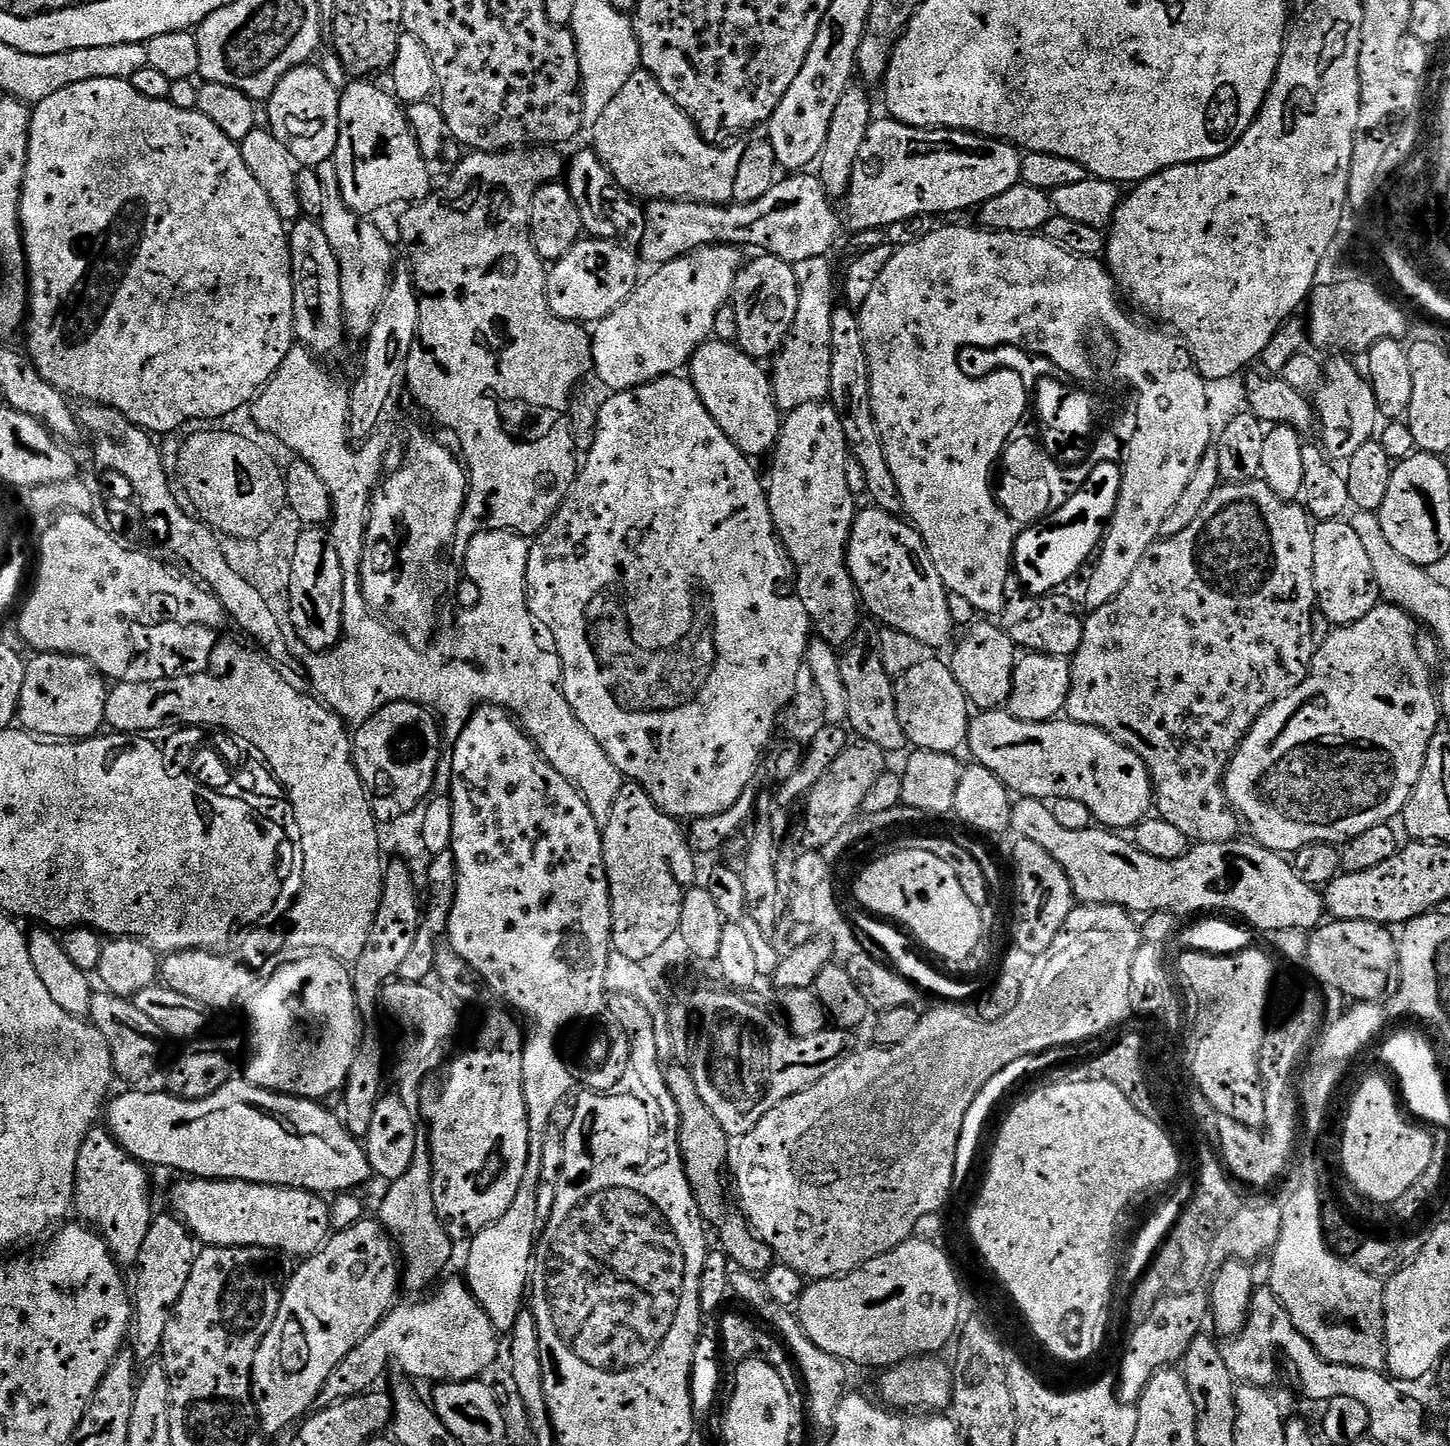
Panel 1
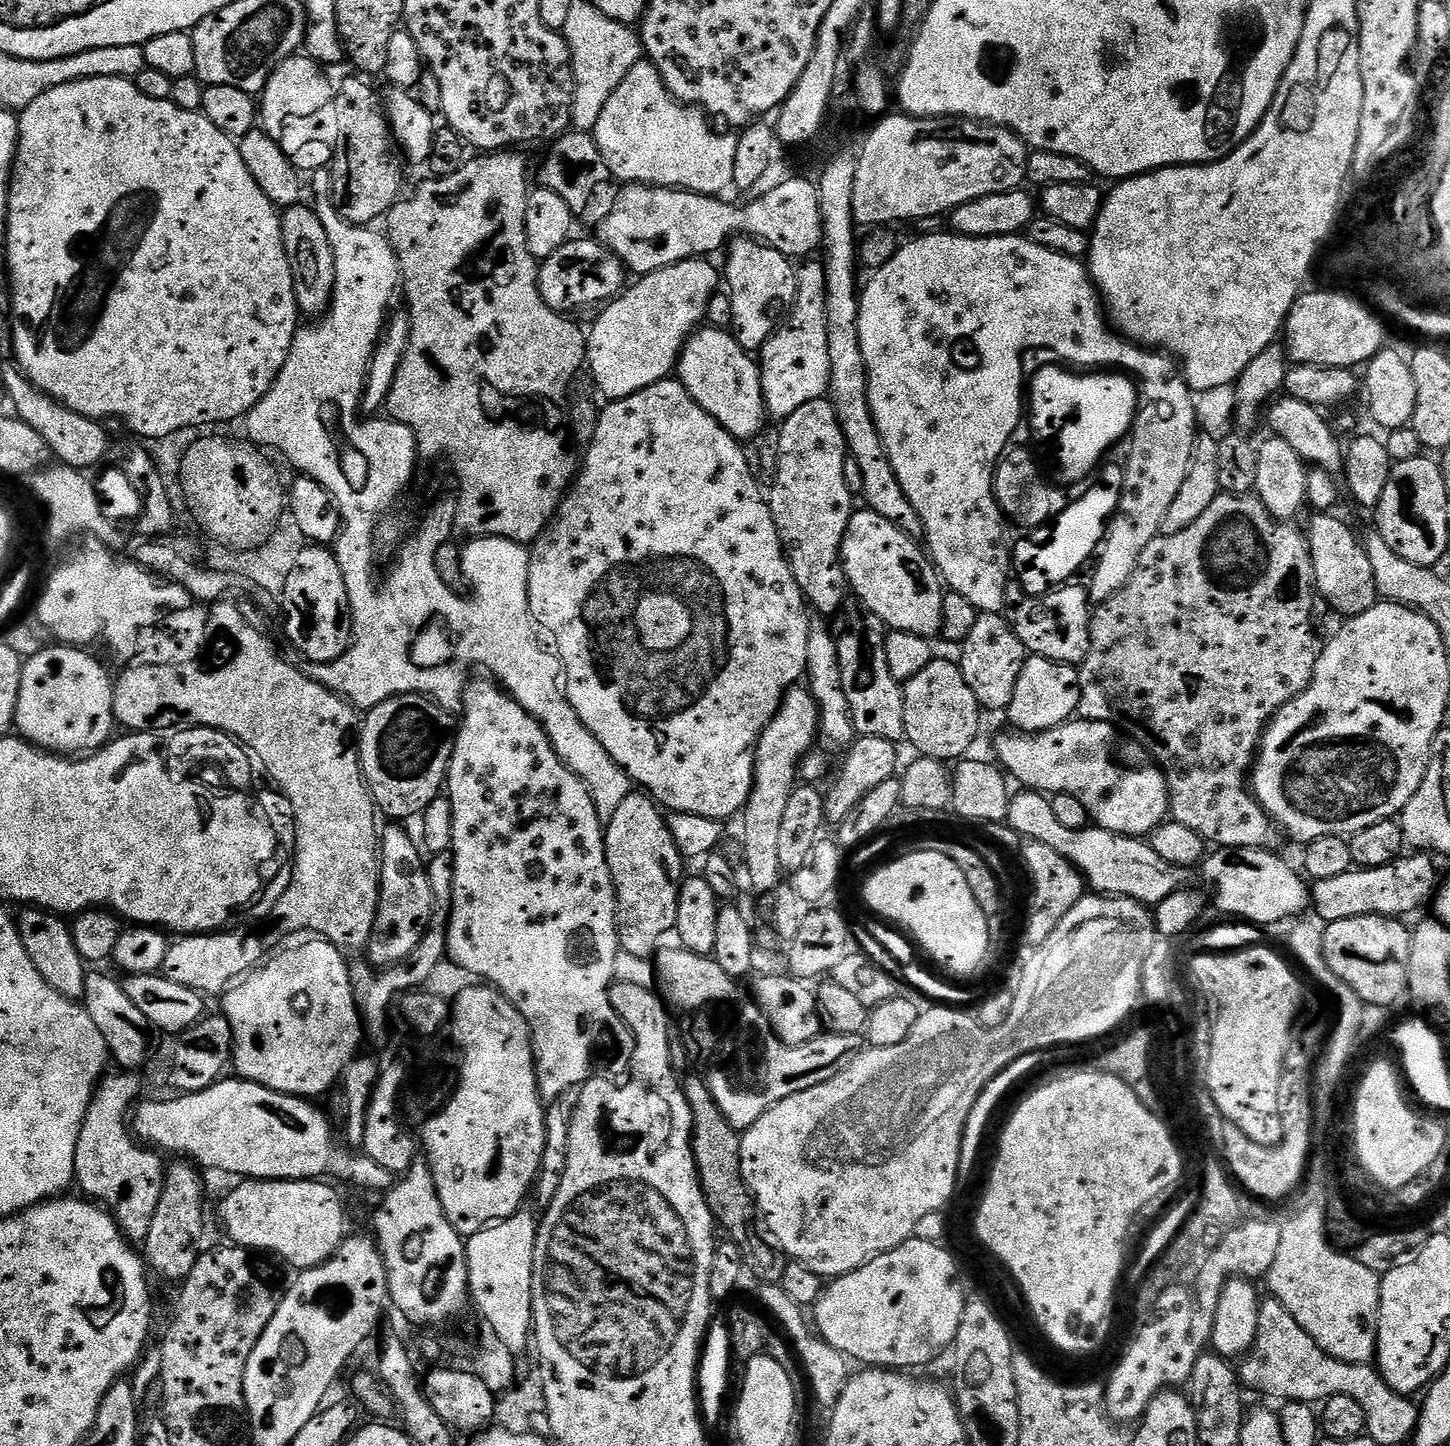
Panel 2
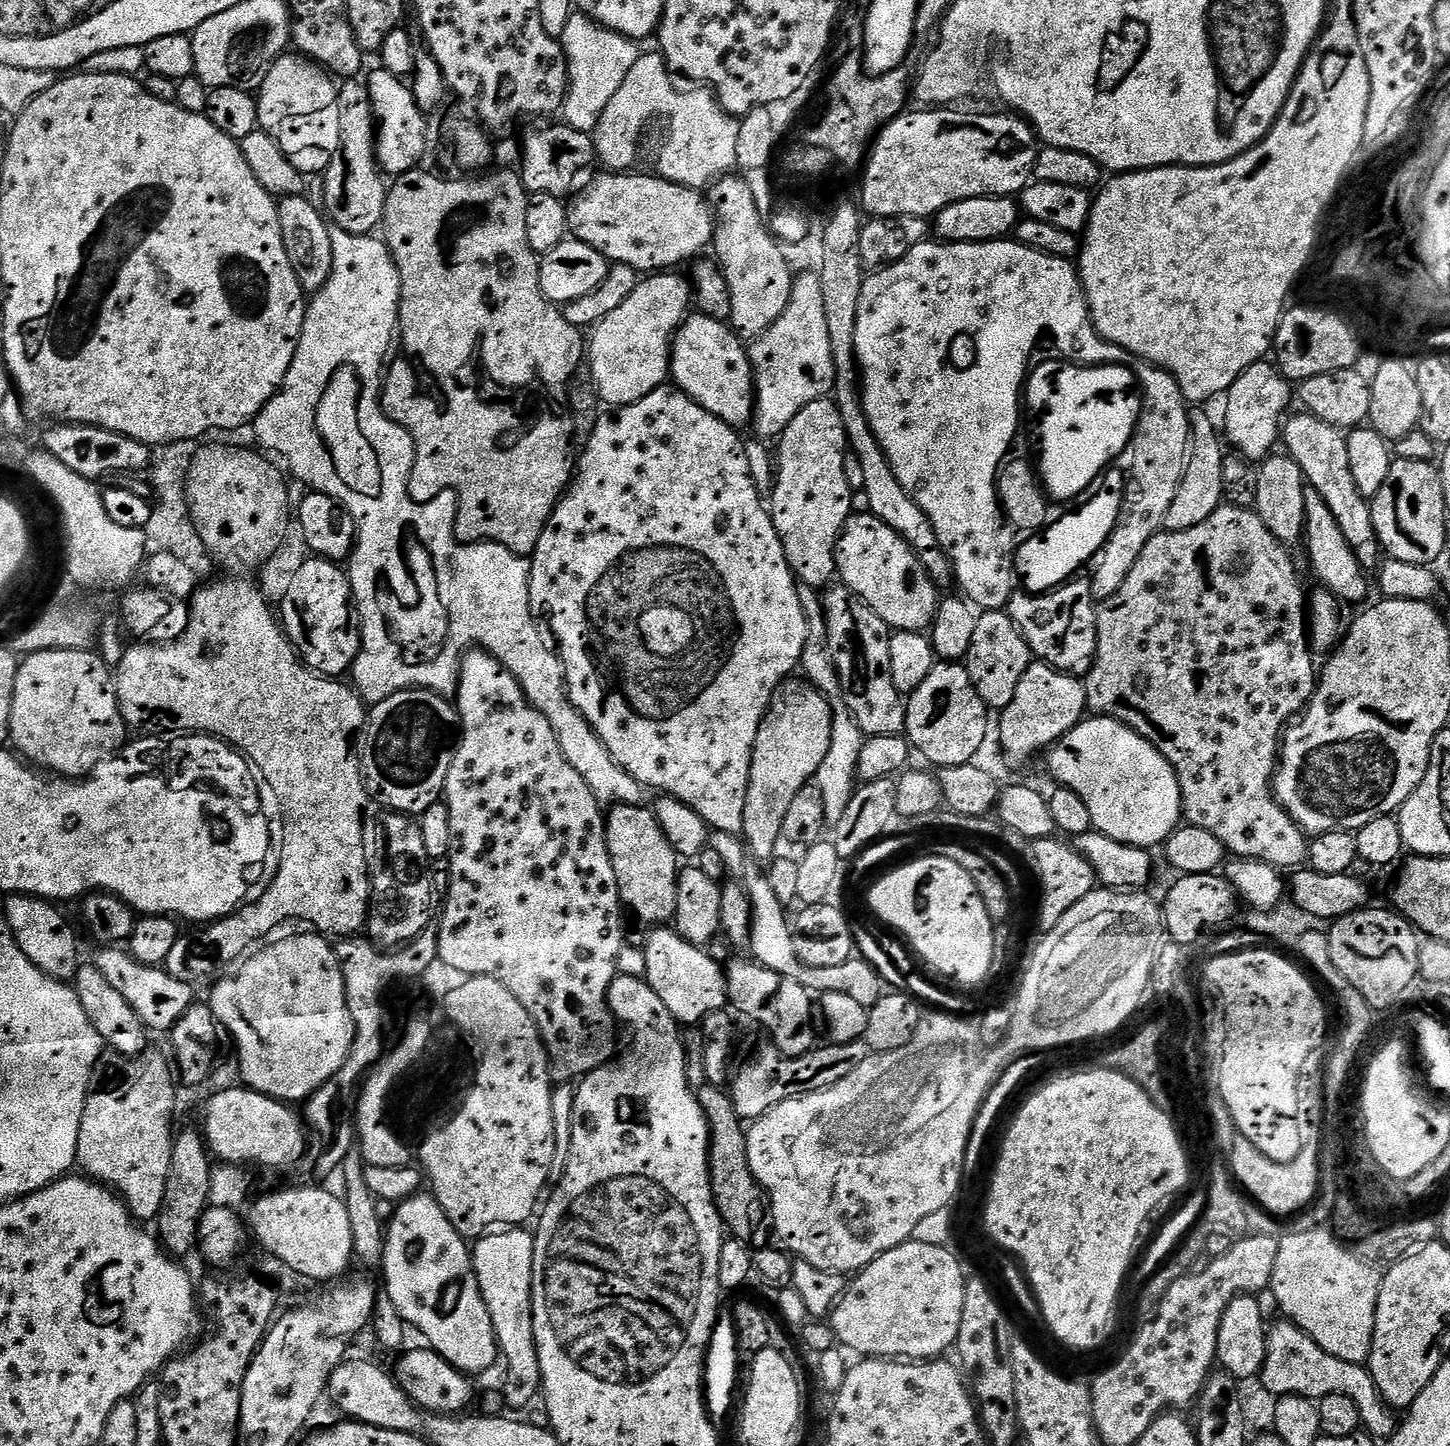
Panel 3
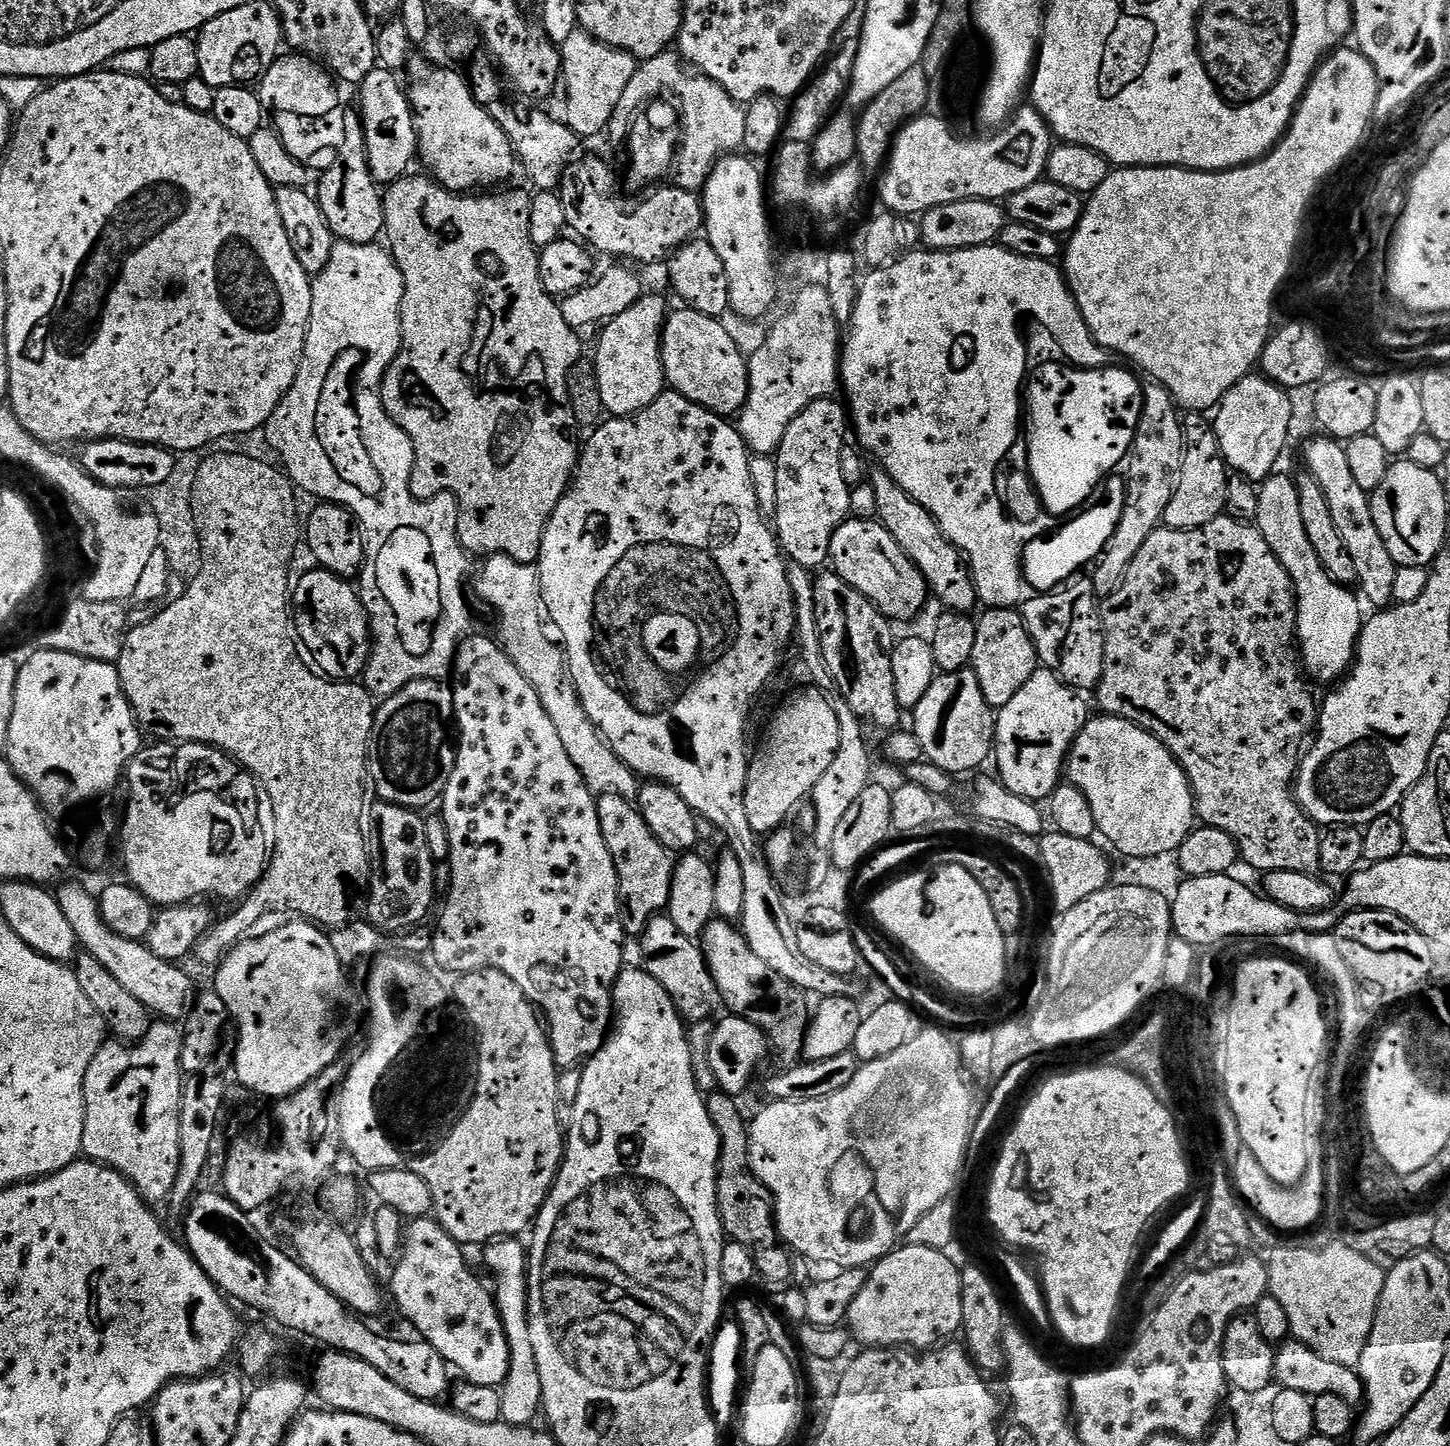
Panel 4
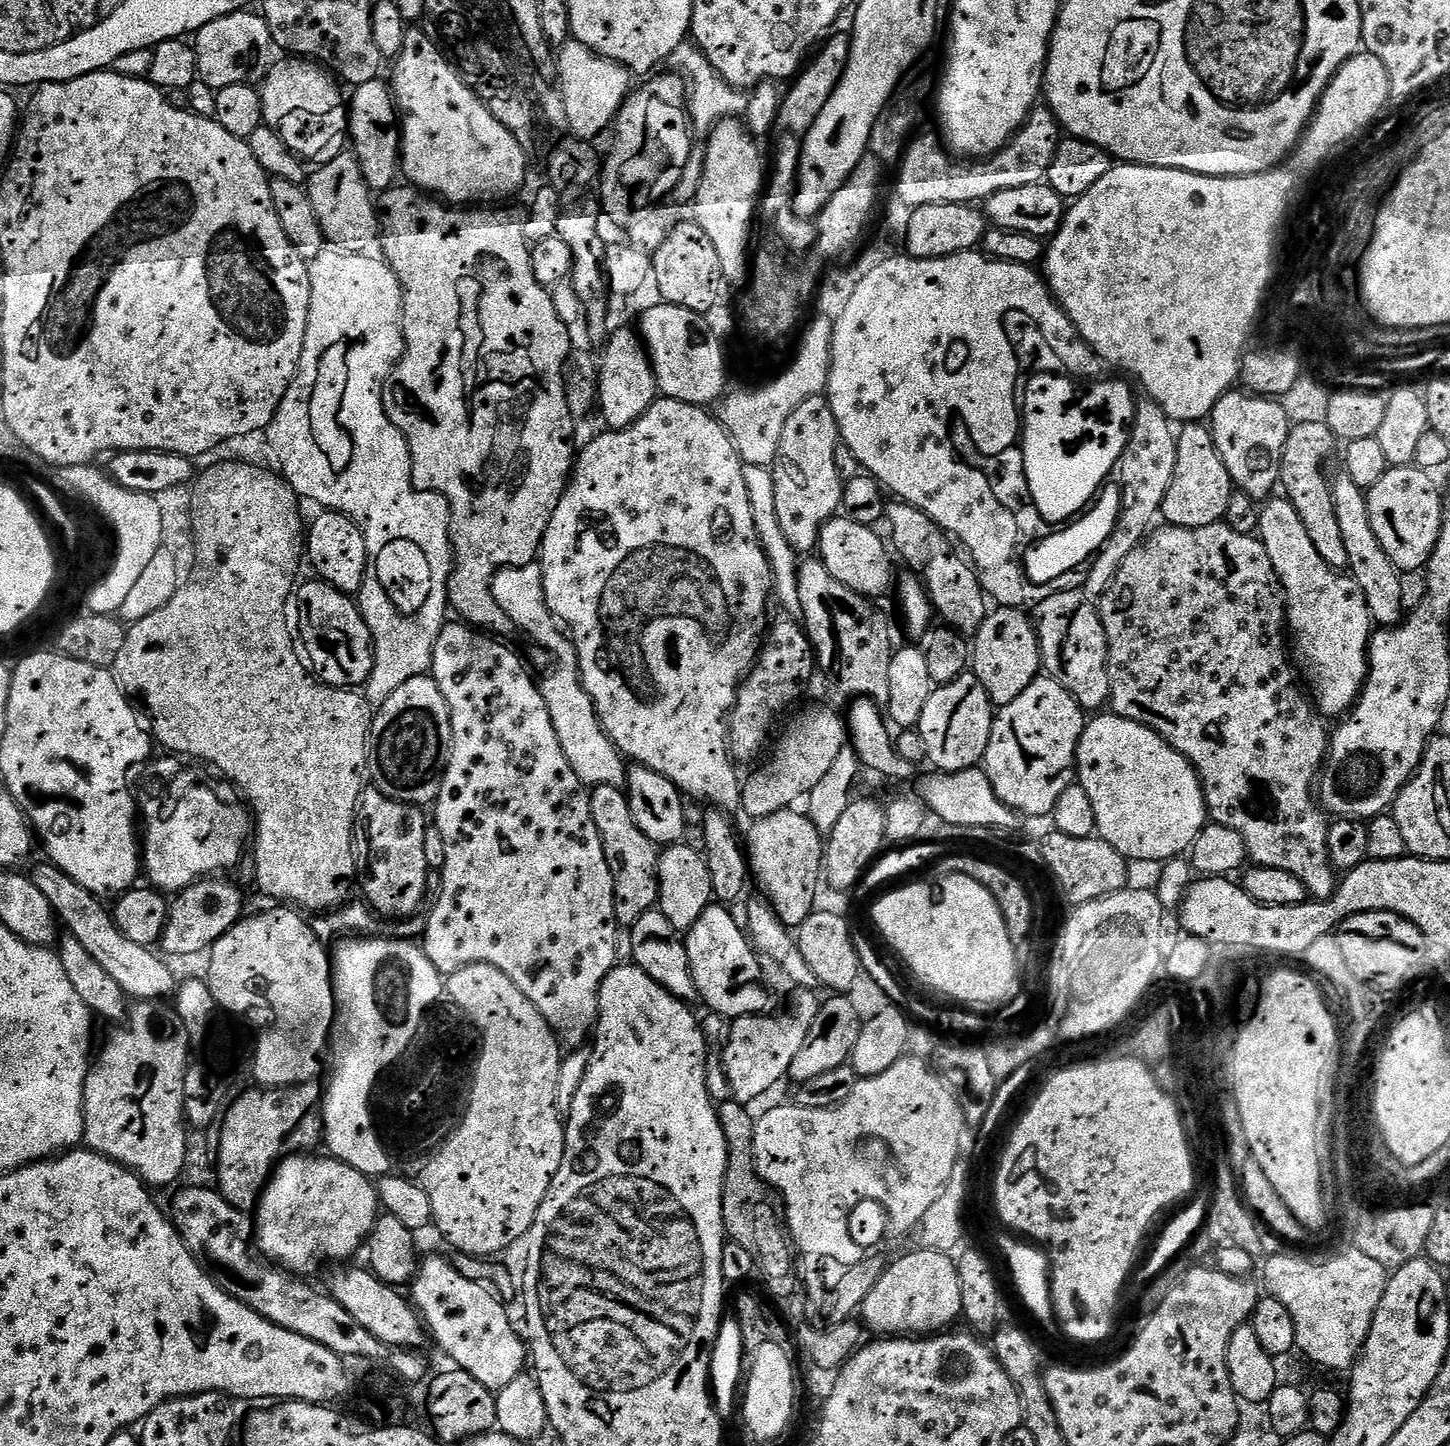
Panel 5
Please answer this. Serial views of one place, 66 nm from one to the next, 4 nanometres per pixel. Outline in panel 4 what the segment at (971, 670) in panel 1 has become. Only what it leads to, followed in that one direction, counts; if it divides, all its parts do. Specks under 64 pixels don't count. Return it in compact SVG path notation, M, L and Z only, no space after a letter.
M997 606L987 609L985 616L979 618L976 625L974 650L971 668L979 678L983 696L993 709L999 710L1030 682L1030 678L1038 670L1038 657L1036 647L1024 625L1024 619L1014 607L1003 608Z

